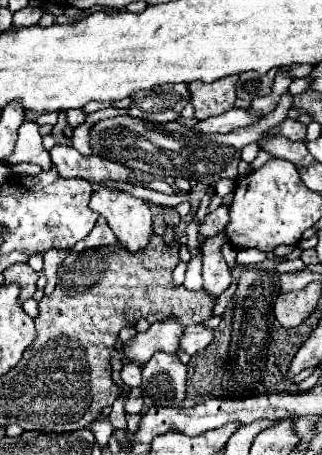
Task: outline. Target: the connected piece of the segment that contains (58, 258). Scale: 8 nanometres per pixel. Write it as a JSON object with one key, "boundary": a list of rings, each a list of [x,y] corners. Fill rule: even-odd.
{"boundary":[[[48,250],[44,254],[44,276],[48,280],[44,292],[46,294],[52,294],[54,286],[56,286],[56,272],[58,272],[58,266],[62,264],[62,260],[68,256],[68,252],[60,252],[60,250]]]}

